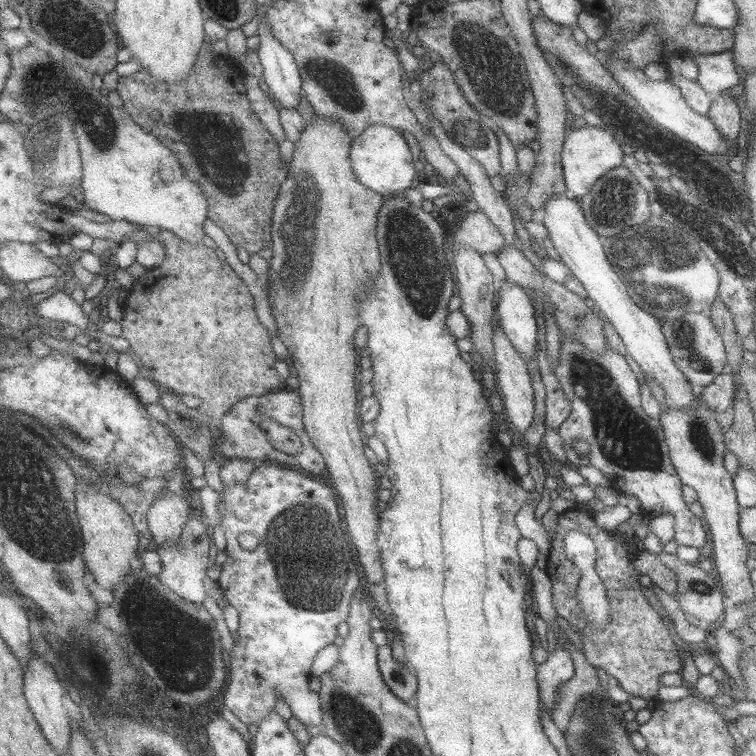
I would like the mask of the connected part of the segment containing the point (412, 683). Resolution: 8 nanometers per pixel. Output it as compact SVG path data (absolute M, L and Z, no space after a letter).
M391 644L379 647L378 661L389 688L404 701L414 705L419 688L417 672L408 663L395 660Z

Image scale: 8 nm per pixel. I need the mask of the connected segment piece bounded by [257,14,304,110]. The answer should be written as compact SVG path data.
M263 14L257 31L262 40L257 54L263 66L264 85L282 108L299 108L301 96L304 95L304 82L299 65L295 55L273 36L266 18L267 14Z

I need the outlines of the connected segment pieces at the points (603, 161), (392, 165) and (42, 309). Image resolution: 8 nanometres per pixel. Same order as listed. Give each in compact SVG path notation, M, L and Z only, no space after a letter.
M589 125L569 130L561 154L563 180L566 183L564 195L577 200L580 196L587 194L600 176L621 165L623 157L624 153L621 151L617 138L609 130Z
M374 124L354 139L351 160L358 179L386 198L404 194L421 179L415 170L416 158L403 132L385 124Z
M69 288L53 293L34 306L36 314L46 325L59 321L63 324L70 323L79 329L87 329L89 326L89 318L83 312L81 305L77 304L77 300L73 299Z

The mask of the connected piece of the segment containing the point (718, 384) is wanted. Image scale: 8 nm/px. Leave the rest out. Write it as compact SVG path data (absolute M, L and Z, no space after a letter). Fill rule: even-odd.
M719 374L708 386L698 389L697 395L715 414L723 413L735 402L735 385L731 374Z

